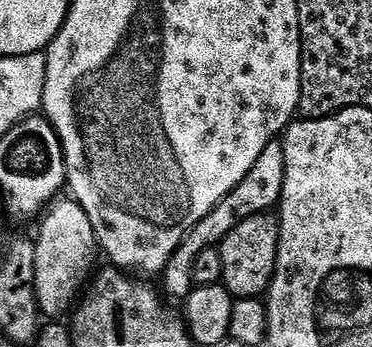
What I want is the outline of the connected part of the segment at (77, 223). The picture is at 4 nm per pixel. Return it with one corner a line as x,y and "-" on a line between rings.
62,198
53,200
45,208
39,218
38,235
34,237
34,294
39,312
50,319
59,318
70,305
73,306
91,274
94,253
98,251
94,230
83,207
73,198

